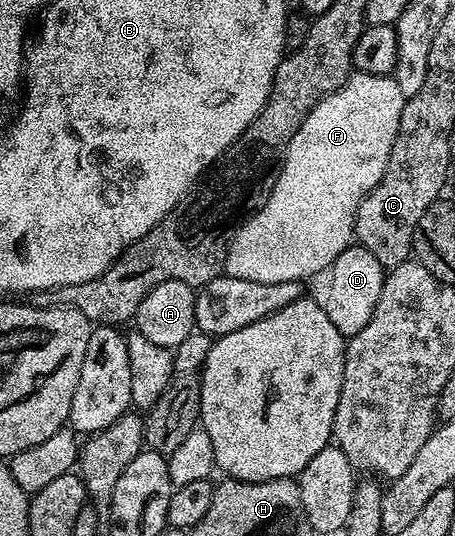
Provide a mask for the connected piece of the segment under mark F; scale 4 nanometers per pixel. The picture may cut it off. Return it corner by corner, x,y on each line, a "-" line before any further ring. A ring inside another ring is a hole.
358,71
352,72
346,83
337,91
321,98
317,107
313,107
313,111
309,111
309,115
301,123
301,127
297,127
293,139
287,144
287,152
281,158
283,166
277,175
277,183
269,195
269,199
235,230
235,238
227,247
226,276
237,279
253,279
253,283
289,283
290,281
303,283
306,282
306,277
311,277
314,273
321,272
322,269
323,272
330,270
337,257
352,244
355,235
355,212
359,210
359,204
364,201
369,191
373,191
373,187
377,187
377,183
385,175
385,167
389,163
389,155
395,142
397,127
401,123
404,100
401,95
401,87
397,87
394,76
382,77

